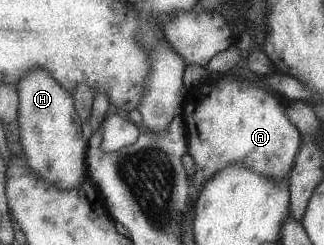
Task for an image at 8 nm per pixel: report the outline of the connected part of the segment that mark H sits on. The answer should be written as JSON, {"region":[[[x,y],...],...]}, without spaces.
{"region":[[[44,69],[28,73],[17,86],[17,142],[27,157],[28,169],[58,189],[76,189],[86,182],[87,143],[80,133],[75,100]]]}

